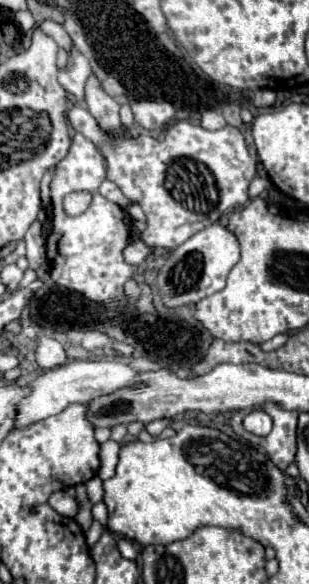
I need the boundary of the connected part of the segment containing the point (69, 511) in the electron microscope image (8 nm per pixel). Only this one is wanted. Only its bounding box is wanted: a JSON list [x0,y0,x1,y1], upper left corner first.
[47,492,77,518]

